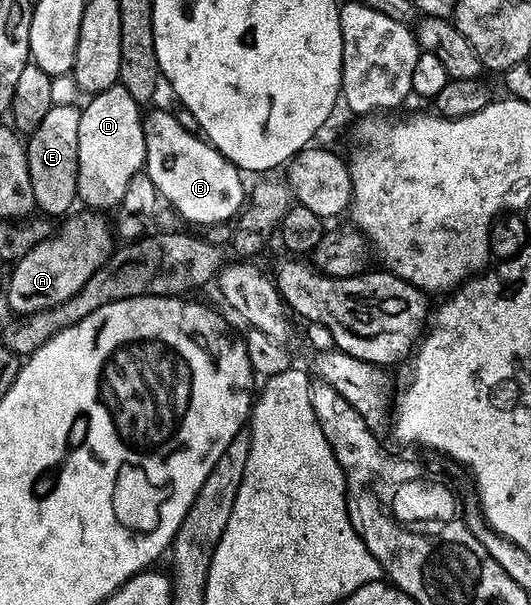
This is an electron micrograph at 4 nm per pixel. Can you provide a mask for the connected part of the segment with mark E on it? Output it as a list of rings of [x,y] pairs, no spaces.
[[[55,103],[48,115],[44,115],[40,127],[36,127],[36,131],[29,134],[26,141],[28,175],[32,179],[34,203],[51,219],[69,214],[73,210],[70,208],[78,201],[78,136],[81,114],[82,110],[77,104]]]

